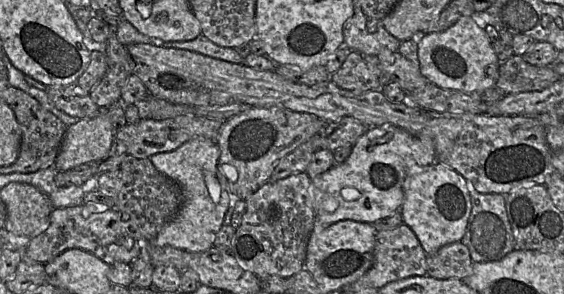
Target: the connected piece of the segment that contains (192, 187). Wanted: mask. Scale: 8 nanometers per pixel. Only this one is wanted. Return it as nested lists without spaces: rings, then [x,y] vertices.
[[[193,138],[170,152],[150,157],[154,167],[175,181],[181,189],[182,203],[176,215],[146,246],[172,246],[188,252],[204,252],[213,247],[217,232],[223,224],[230,204],[230,193],[224,177],[219,172],[219,148],[213,139]]]

